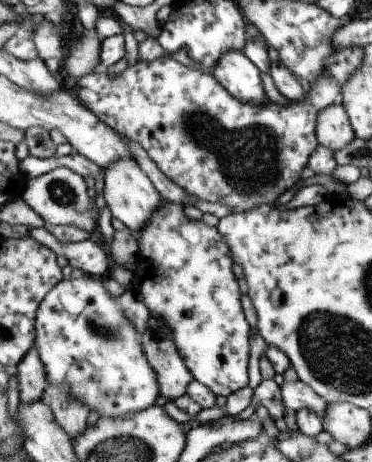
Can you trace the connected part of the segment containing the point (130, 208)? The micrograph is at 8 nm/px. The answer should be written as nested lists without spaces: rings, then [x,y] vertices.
[[[121,159],[109,165],[104,171],[103,196],[114,217],[119,219],[132,232],[141,234],[153,215],[163,209],[165,199],[153,185],[152,179],[141,169],[136,159]]]

